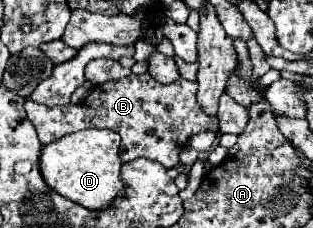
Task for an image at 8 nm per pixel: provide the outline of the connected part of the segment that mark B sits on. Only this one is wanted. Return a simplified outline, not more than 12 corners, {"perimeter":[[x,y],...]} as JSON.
{"perimeter":[[150,74],[98,84],[80,104],[24,102],[42,144],[84,128],[122,136],[120,158],[166,168],[214,130],[196,82]]}

